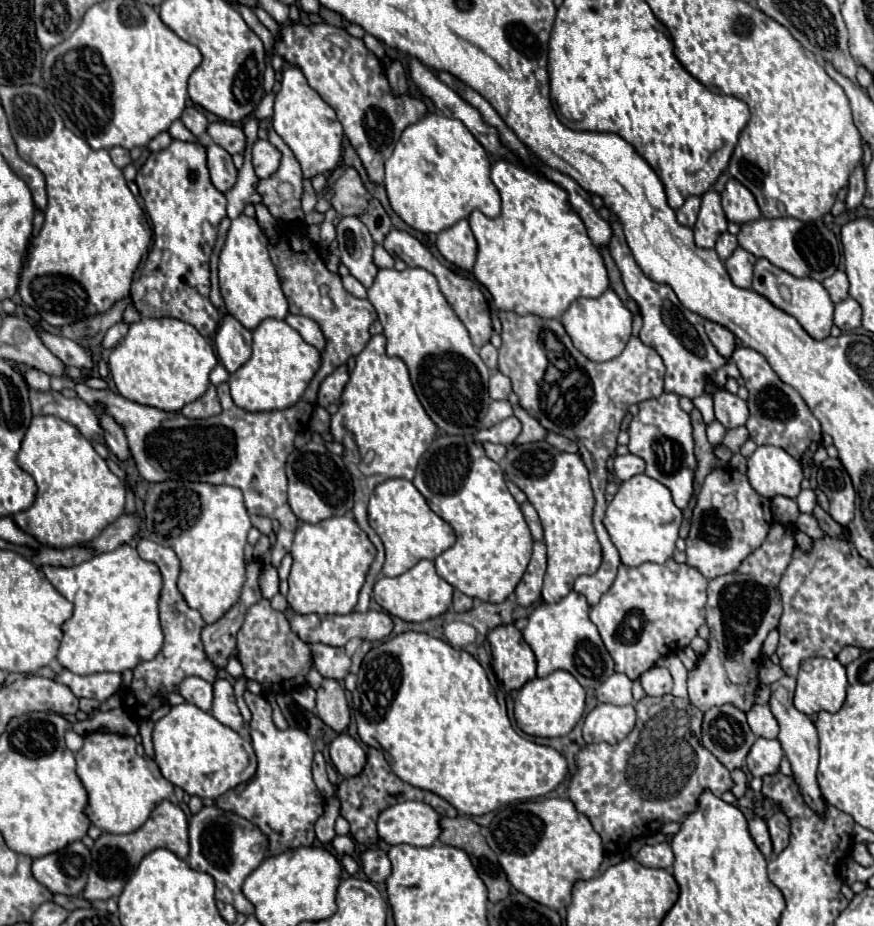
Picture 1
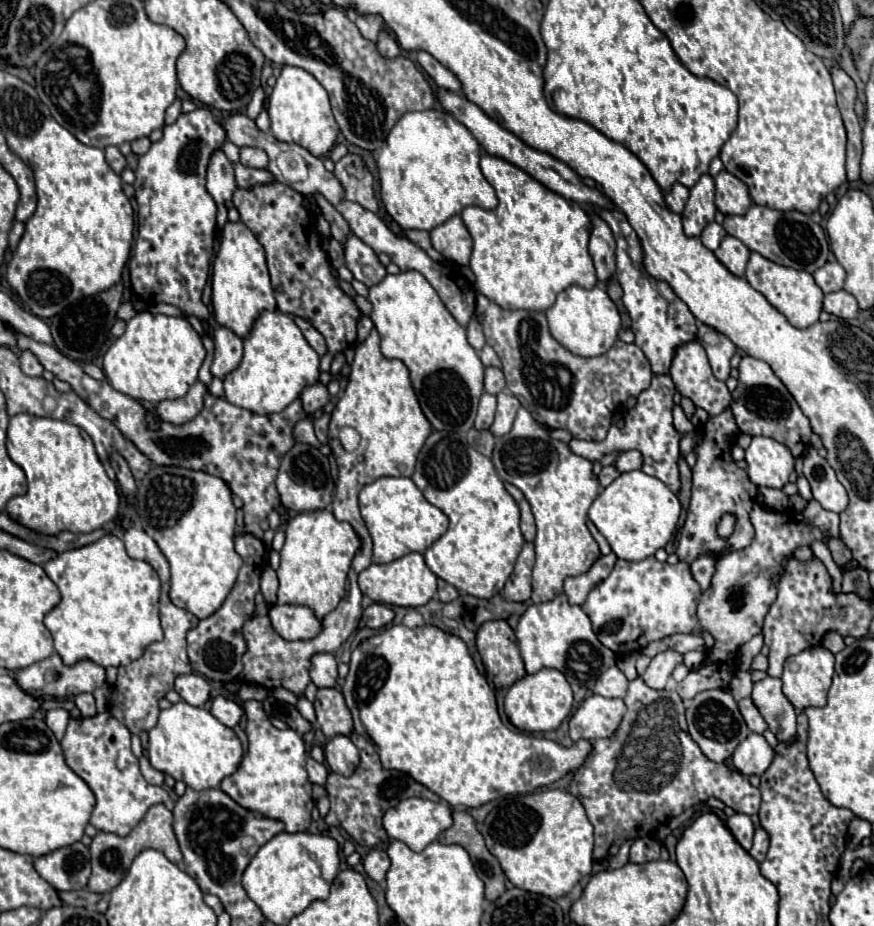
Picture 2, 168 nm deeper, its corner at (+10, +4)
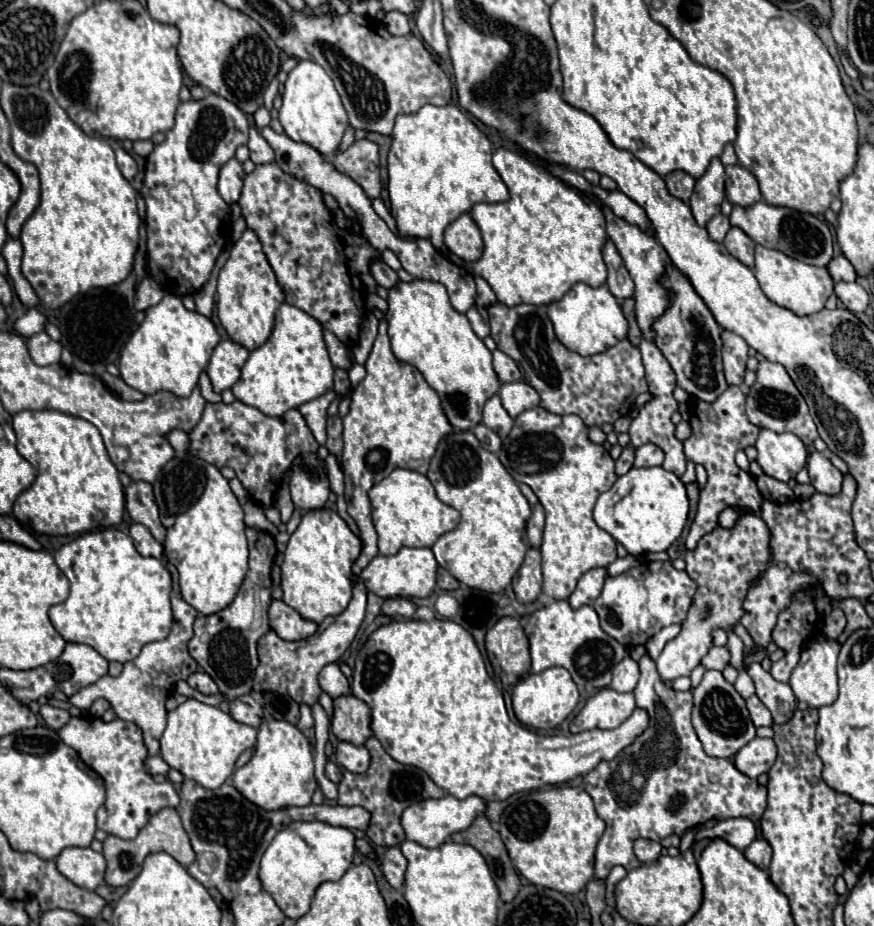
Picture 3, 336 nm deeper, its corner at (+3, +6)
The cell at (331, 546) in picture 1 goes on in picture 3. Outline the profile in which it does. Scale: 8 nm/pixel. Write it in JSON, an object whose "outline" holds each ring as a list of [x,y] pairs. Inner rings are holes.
{"outline":[[[330,508],[306,512],[296,532],[290,536],[288,548],[284,552],[282,600],[316,624],[324,622],[328,616],[338,616],[352,598],[350,572],[360,548],[360,538],[348,528],[338,512]]]}

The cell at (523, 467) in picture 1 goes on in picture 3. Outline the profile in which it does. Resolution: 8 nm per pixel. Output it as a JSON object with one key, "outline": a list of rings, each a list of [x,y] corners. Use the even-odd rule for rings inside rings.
{"outline":[[[540,406],[516,416],[510,434],[502,440],[500,462],[516,482],[528,484],[546,512],[542,538],[542,574],[544,594],[554,600],[566,600],[580,580],[592,568],[608,566],[616,560],[616,540],[600,530],[592,518],[594,504],[602,492],[616,482],[614,460],[600,446],[588,440],[588,428],[578,416],[558,416]]]}

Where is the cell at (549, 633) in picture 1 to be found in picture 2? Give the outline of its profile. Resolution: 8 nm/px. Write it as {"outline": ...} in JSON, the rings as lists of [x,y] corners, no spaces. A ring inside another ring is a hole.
{"outline":[[[559,594],[551,602],[529,606],[515,628],[515,636],[527,674],[535,674],[543,666],[555,668],[565,674],[573,688],[591,690],[597,676],[615,664],[615,654],[605,648],[591,630],[589,616],[581,610],[581,606],[571,606],[565,594]]]}

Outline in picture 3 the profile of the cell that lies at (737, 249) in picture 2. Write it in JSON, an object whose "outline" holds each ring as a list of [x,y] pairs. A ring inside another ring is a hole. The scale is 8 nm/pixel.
{"outline":[[[730,228],[728,236],[724,238],[724,246],[726,250],[740,260],[742,264],[746,264],[748,268],[754,268],[754,240],[748,238],[740,228]]]}

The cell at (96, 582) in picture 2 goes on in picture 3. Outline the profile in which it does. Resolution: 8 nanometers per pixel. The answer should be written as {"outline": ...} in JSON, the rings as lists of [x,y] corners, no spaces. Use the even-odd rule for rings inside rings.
{"outline":[[[104,528],[96,532],[82,534],[72,542],[64,544],[54,552],[56,566],[70,580],[70,594],[66,602],[50,608],[52,626],[66,642],[88,644],[108,662],[130,662],[134,660],[142,646],[154,640],[164,640],[172,628],[172,610],[170,610],[170,590],[172,578],[166,566],[156,558],[144,558],[132,544],[132,538],[116,528]]]}

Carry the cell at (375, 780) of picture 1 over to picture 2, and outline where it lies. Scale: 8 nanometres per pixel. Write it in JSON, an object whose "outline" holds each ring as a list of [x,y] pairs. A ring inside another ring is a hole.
{"outline":[[[353,732],[351,740],[361,754],[361,764],[357,766],[353,776],[341,776],[341,774],[335,774],[335,772],[329,774],[325,788],[327,788],[329,798],[331,798],[331,810],[325,816],[325,822],[329,826],[337,826],[337,822],[339,822],[339,826],[343,830],[347,830],[355,842],[359,842],[361,846],[373,848],[377,844],[389,842],[389,836],[383,830],[383,822],[381,822],[385,810],[389,810],[391,806],[397,806],[397,802],[401,802],[405,798],[417,796],[417,798],[427,798],[427,800],[439,802],[439,796],[435,792],[431,792],[429,788],[425,788],[423,784],[415,782],[405,772],[385,770],[381,766],[381,760],[379,760],[379,754],[375,752],[373,742],[369,742],[367,738]]]}

